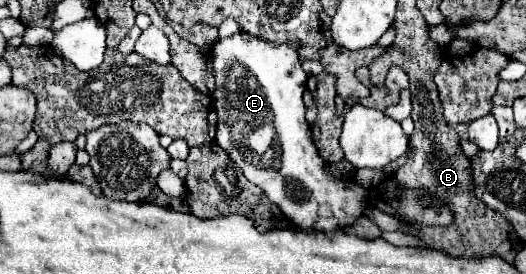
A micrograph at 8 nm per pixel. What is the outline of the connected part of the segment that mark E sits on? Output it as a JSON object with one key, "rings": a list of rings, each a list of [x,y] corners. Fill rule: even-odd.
{"rings":[[[238,32],[232,38],[218,40],[212,46],[216,90],[212,94],[214,108],[218,112],[216,142],[220,148],[242,168],[244,176],[254,182],[270,202],[278,204],[286,218],[300,230],[334,232],[352,226],[368,206],[366,188],[338,180],[330,174],[328,164],[320,158],[320,152],[312,140],[310,126],[304,118],[306,106],[302,94],[306,90],[306,74],[298,60],[298,44],[274,44],[246,32]]]}

